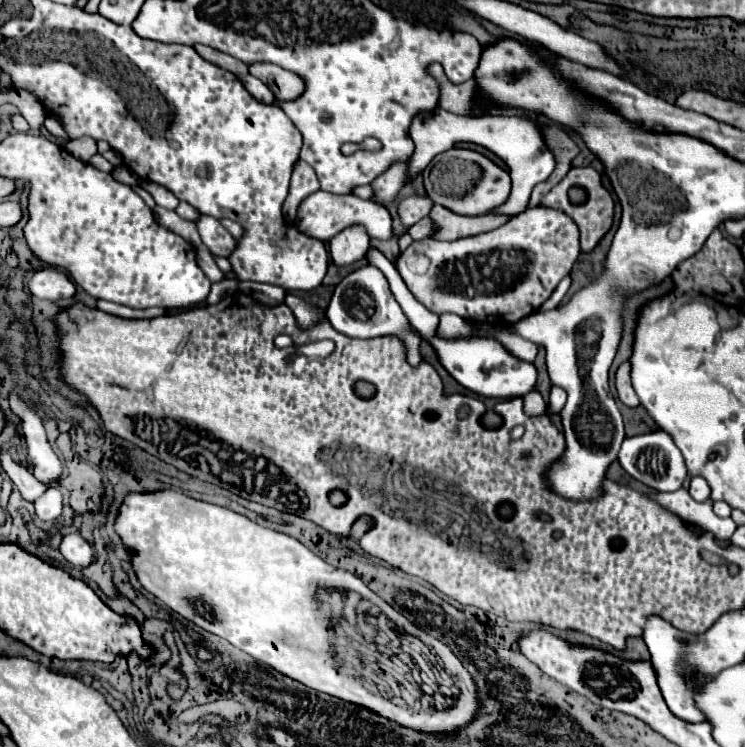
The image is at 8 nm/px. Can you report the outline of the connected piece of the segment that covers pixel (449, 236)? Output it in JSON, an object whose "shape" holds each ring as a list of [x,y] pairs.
{"shape":[[[439,204],[433,206],[429,218],[433,218],[435,224],[441,228],[439,234],[435,234],[435,240],[455,240],[461,236],[473,236],[479,232],[493,230],[503,222],[507,222],[507,218],[495,216],[461,216]]]}

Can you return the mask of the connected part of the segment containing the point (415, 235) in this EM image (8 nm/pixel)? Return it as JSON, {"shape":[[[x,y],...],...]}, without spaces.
{"shape":[[[423,218],[408,230],[413,240],[427,240],[435,232],[437,232],[437,226],[428,218]]]}

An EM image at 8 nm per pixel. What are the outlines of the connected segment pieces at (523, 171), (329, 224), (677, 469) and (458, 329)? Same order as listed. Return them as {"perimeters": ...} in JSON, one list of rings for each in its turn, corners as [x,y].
{"perimeters":[[[[437,108],[435,114],[429,116],[427,120],[425,120],[425,116],[415,118],[411,138],[415,142],[415,152],[413,152],[411,162],[407,166],[405,184],[413,182],[417,178],[417,174],[421,174],[429,166],[429,162],[435,158],[435,154],[451,150],[459,142],[469,142],[469,144],[483,146],[489,152],[493,152],[495,156],[499,156],[509,168],[513,188],[511,188],[511,194],[505,200],[505,204],[491,210],[491,214],[503,214],[503,216],[509,216],[509,218],[513,218],[513,216],[527,210],[529,194],[531,194],[533,186],[547,180],[549,174],[555,168],[555,158],[547,150],[547,146],[543,146],[543,136],[539,134],[539,128],[529,120],[509,120],[509,118],[495,118],[495,116],[459,118],[451,112],[445,112],[445,110]]],[[[315,192],[309,198],[305,198],[299,208],[297,208],[297,230],[305,236],[317,238],[321,242],[331,240],[335,234],[339,234],[339,230],[343,230],[345,226],[351,226],[353,222],[365,224],[367,232],[371,238],[379,238],[379,240],[389,240],[393,236],[391,232],[391,216],[385,210],[385,206],[373,202],[373,200],[363,200],[355,194],[347,194],[347,196],[337,196],[337,194],[329,194],[329,192]]],[[[663,430],[625,438],[623,444],[621,444],[617,460],[629,476],[633,476],[635,480],[643,482],[645,486],[649,486],[657,492],[675,492],[675,490],[679,490],[683,486],[683,480],[685,480],[685,474],[687,474],[679,448],[675,446],[673,438]]],[[[445,312],[441,316],[441,322],[439,322],[439,336],[441,338],[453,338],[453,336],[469,336],[471,334],[471,326],[461,320],[457,314],[449,314]]]]}

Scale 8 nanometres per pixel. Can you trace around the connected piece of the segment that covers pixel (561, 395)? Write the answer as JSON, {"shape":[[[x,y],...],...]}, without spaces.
{"shape":[[[553,386],[551,388],[551,400],[549,400],[549,412],[559,412],[559,408],[565,406],[565,398],[567,398],[567,392],[559,386]]]}

